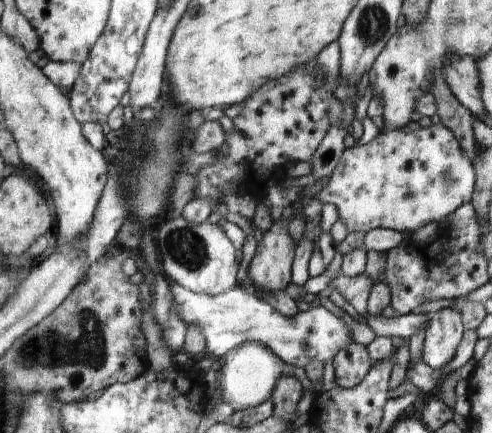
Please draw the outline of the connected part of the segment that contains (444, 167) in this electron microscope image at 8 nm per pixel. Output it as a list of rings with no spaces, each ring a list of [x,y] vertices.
[[[442,123],[420,127],[412,133],[400,129],[381,132],[365,145],[355,145],[342,151],[337,167],[332,171],[326,187],[317,198],[337,206],[339,219],[347,226],[348,232],[363,232],[374,229],[394,229],[412,233],[424,225],[438,223],[438,220],[449,218],[464,205],[470,202],[474,192],[474,171],[468,154],[460,145],[460,140]]]

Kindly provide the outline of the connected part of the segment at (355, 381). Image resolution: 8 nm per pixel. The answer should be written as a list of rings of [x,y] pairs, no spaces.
[[[352,341],[333,358],[335,382],[343,389],[358,386],[373,365],[366,345]]]

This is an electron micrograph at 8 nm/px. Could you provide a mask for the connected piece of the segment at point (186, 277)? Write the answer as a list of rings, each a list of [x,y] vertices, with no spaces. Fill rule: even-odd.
[[[184,215],[168,220],[159,230],[157,252],[161,267],[172,281],[180,283],[197,293],[221,295],[232,290],[237,284],[239,262],[236,261],[234,242],[220,225],[194,224]]]

